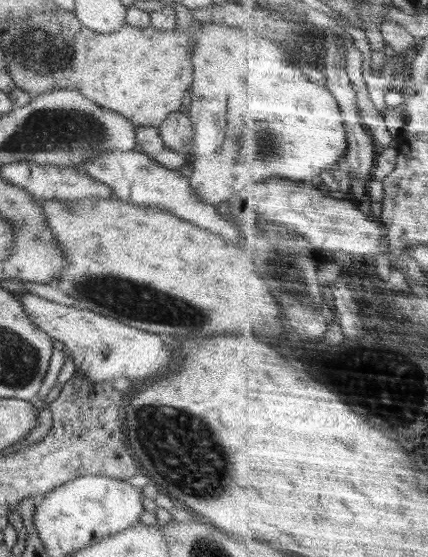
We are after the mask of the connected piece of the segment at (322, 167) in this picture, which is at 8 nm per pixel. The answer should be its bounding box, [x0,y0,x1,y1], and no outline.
[185,20,350,207]

